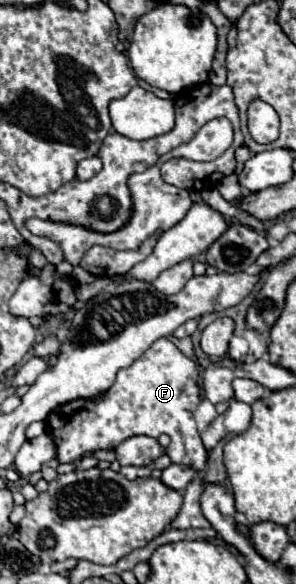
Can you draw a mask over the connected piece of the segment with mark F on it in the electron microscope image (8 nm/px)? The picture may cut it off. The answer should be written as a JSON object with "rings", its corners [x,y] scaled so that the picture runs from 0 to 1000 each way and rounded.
{"rings":[[[537,579],[476,613],[402,634],[395,651],[361,671],[361,682],[334,682],[321,688],[274,685],[253,709],[226,716],[226,729],[166,736],[193,760],[199,791],[267,788],[280,774],[382,771],[443,747],[483,743],[530,750],[537,743],[564,743],[578,750],[571,777],[584,777],[584,791],[679,805],[699,788],[699,774],[652,712],[679,675],[666,644],[659,620],[618,610],[564,579]]]}

